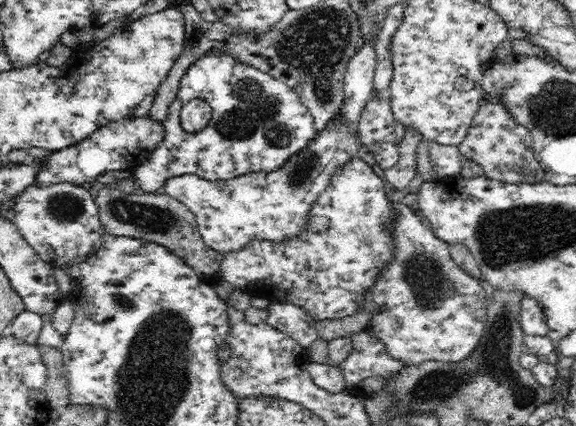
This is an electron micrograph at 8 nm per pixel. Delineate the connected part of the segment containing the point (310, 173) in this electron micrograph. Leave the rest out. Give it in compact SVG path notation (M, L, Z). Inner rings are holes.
M323 131L319 134L319 139L311 143L311 147L295 155L281 170L270 174L247 174L227 182L209 182L200 179L198 175L185 174L170 181L164 193L182 201L194 212L205 243L224 255L245 247L251 239L280 239L281 236L292 235L299 225L303 225L303 215L307 213L311 201L328 185L327 177L331 175L332 169L343 164L349 157L357 156L357 153L356 139L354 135L348 135L348 131Z

